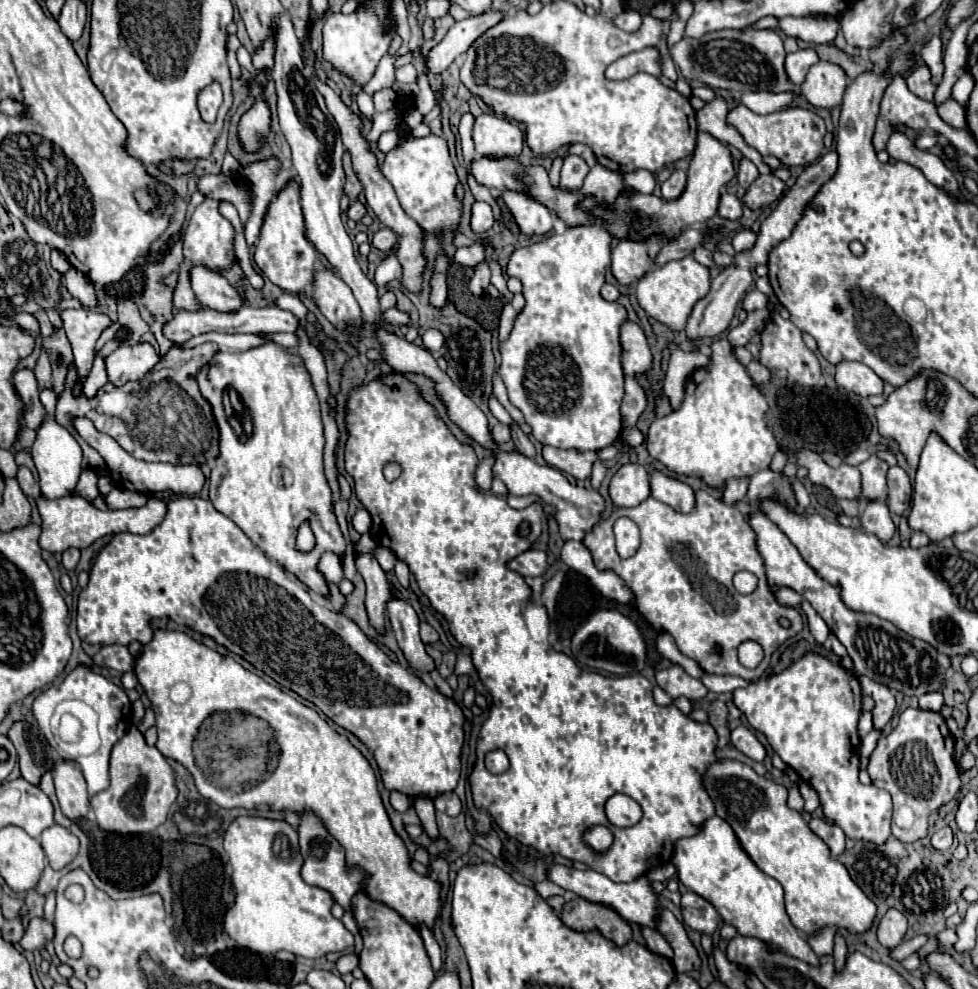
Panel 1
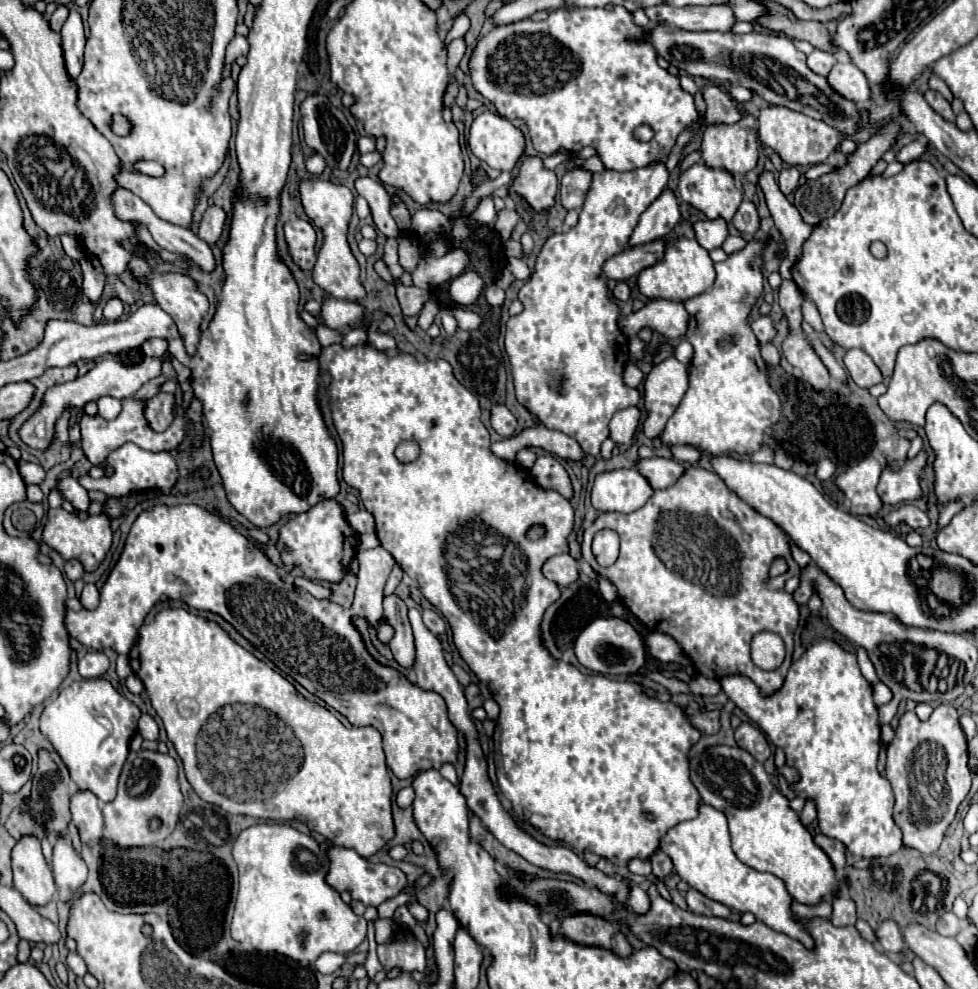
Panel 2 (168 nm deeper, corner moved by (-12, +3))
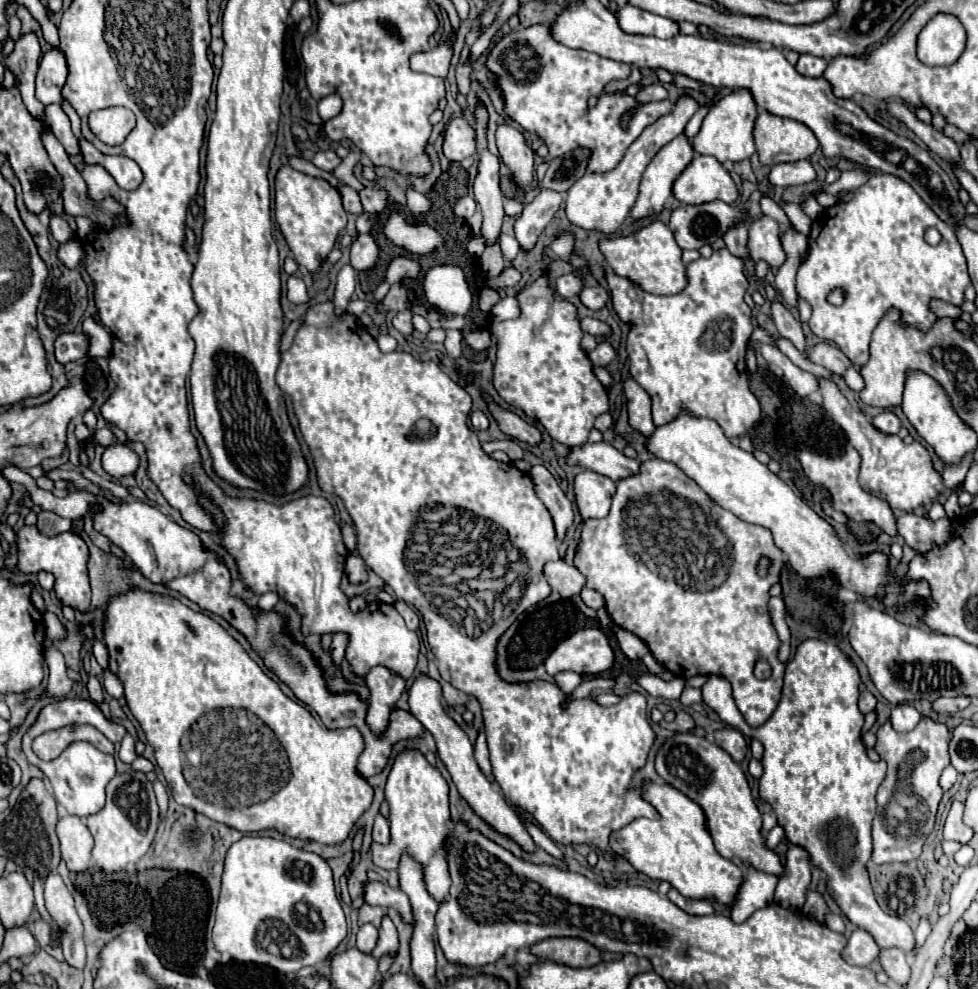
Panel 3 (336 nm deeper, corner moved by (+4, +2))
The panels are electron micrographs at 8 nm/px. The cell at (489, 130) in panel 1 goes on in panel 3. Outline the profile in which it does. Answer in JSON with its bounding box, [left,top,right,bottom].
[442,117,476,161]

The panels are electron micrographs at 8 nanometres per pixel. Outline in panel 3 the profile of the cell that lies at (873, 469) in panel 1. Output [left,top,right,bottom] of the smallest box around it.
[874,411,900,433]

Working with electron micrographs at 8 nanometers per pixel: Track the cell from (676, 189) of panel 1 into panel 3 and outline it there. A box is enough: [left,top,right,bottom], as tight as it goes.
[674,155,738,205]

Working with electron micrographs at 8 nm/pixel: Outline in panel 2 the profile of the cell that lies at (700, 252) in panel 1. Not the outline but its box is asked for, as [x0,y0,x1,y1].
[694,220,728,250]

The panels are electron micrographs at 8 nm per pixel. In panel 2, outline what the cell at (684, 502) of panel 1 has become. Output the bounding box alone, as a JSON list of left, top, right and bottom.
[638,458,686,490]

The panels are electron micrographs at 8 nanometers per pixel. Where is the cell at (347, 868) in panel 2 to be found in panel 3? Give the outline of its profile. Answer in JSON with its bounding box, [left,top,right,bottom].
[364,883,414,925]

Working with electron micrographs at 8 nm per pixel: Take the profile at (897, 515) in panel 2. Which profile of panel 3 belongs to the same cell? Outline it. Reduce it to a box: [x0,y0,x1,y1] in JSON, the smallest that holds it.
[898,513,952,555]

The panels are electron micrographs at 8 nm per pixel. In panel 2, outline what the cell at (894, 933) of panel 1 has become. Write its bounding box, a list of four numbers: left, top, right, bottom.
[876,920,906,954]

